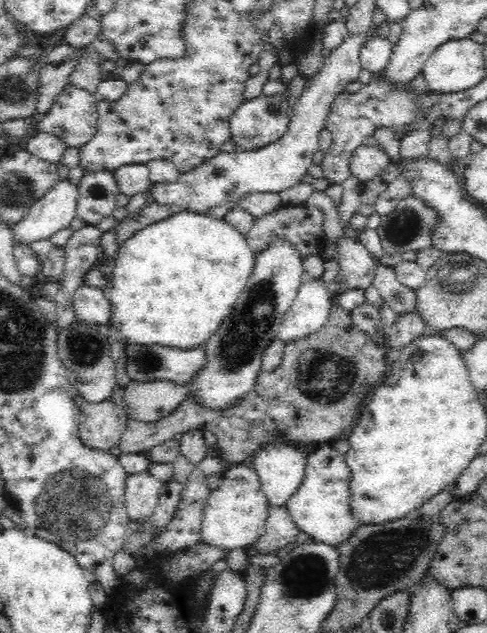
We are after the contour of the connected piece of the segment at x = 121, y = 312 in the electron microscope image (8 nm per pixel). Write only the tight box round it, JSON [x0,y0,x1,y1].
[107,213,256,349]

